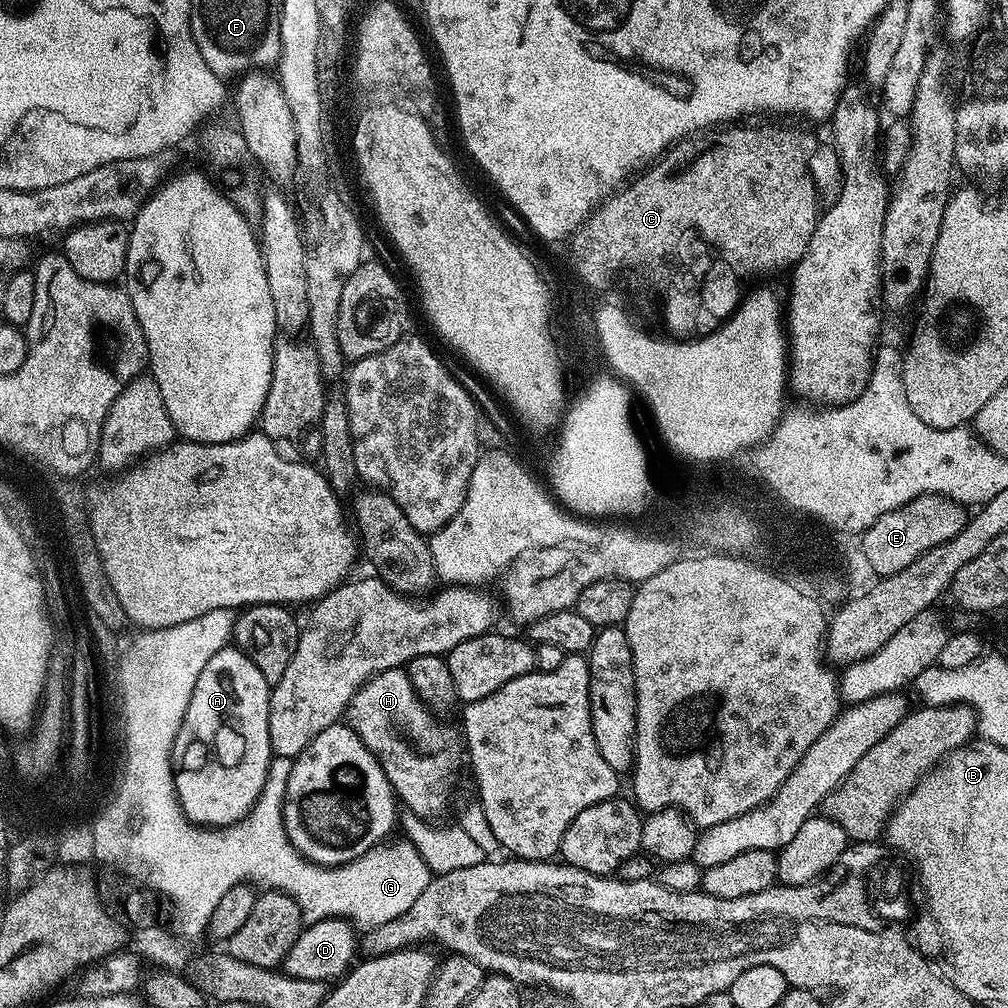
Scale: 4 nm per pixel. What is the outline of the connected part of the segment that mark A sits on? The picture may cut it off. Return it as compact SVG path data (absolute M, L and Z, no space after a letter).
M225 646L206 662L172 747L176 794L193 824L236 824L256 805L274 755L268 729L271 709L270 685L245 652Z

